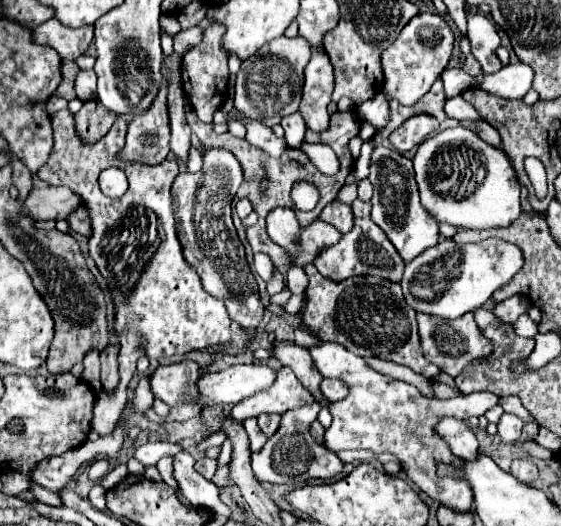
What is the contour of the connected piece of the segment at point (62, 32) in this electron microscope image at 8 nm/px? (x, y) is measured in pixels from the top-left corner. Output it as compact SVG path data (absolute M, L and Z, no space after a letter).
M56 17L42 23L38 29L34 29L34 41L42 45L54 47L62 59L78 59L86 53L94 39L94 27L86 25L80 29L64 27Z

